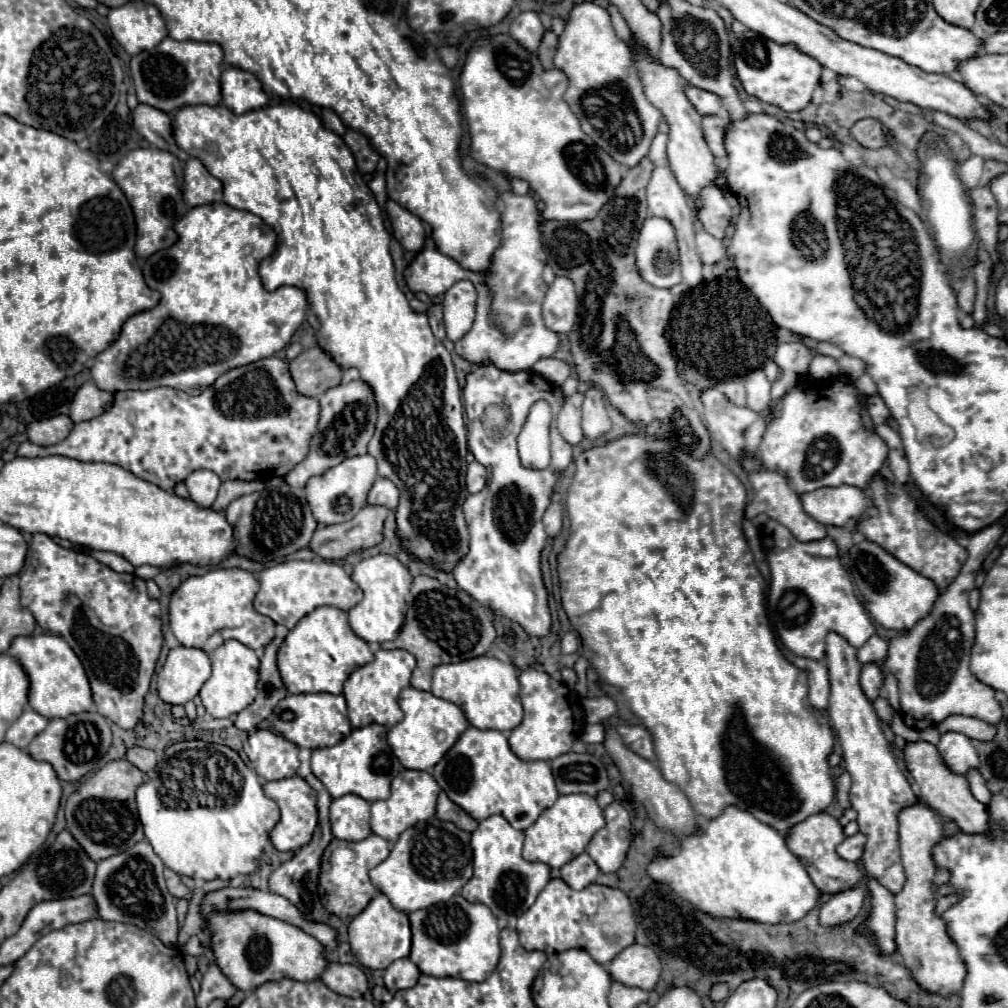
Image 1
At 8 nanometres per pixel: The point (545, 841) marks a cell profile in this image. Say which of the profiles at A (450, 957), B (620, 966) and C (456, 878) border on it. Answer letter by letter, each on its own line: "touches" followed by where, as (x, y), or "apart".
A: apart
B: apart
C: apart

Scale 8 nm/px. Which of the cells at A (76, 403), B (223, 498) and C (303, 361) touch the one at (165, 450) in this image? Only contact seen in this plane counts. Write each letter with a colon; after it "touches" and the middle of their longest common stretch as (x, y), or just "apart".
A: touches (99, 414)
B: touches (243, 480)
C: touches (295, 386)

